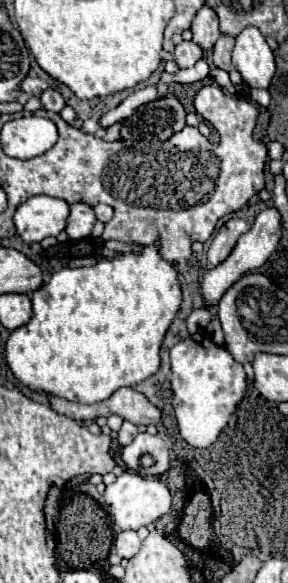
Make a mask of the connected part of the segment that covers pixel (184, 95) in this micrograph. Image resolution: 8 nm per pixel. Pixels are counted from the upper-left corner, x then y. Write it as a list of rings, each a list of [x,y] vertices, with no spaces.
[[[205,79],[205,81],[193,83],[193,85],[171,83],[171,85],[169,85],[169,95],[177,97],[177,99],[181,101],[181,105],[185,107],[185,111],[187,111],[187,113],[193,113],[193,111],[195,111],[195,107],[193,107],[193,97],[195,97],[195,93],[197,93],[203,85],[207,85],[209,81],[211,81],[211,79]]]

